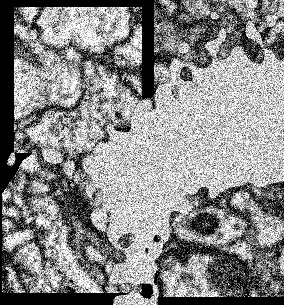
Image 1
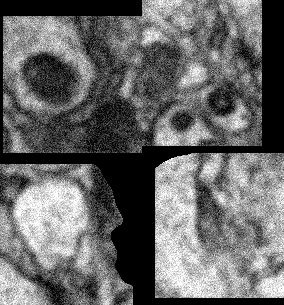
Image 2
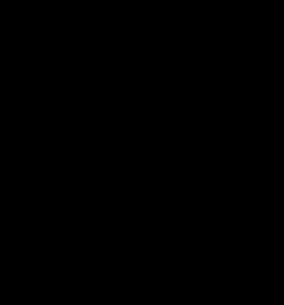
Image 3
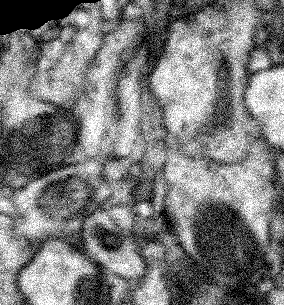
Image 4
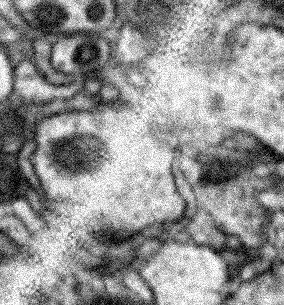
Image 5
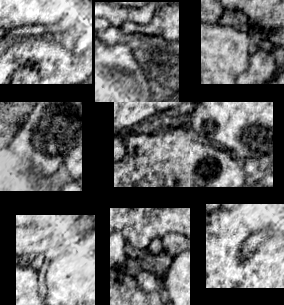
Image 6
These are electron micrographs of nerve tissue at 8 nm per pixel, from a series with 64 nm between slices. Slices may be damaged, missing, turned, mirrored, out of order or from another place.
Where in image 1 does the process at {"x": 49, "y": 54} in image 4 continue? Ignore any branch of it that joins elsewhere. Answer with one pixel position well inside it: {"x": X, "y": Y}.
{"x": 170, "y": 7}

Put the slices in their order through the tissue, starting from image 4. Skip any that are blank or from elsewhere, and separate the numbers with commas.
4, 1, 6, 2, 5

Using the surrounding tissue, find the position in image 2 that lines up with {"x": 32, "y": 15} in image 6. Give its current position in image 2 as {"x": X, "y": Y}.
{"x": 78, "y": 52}

